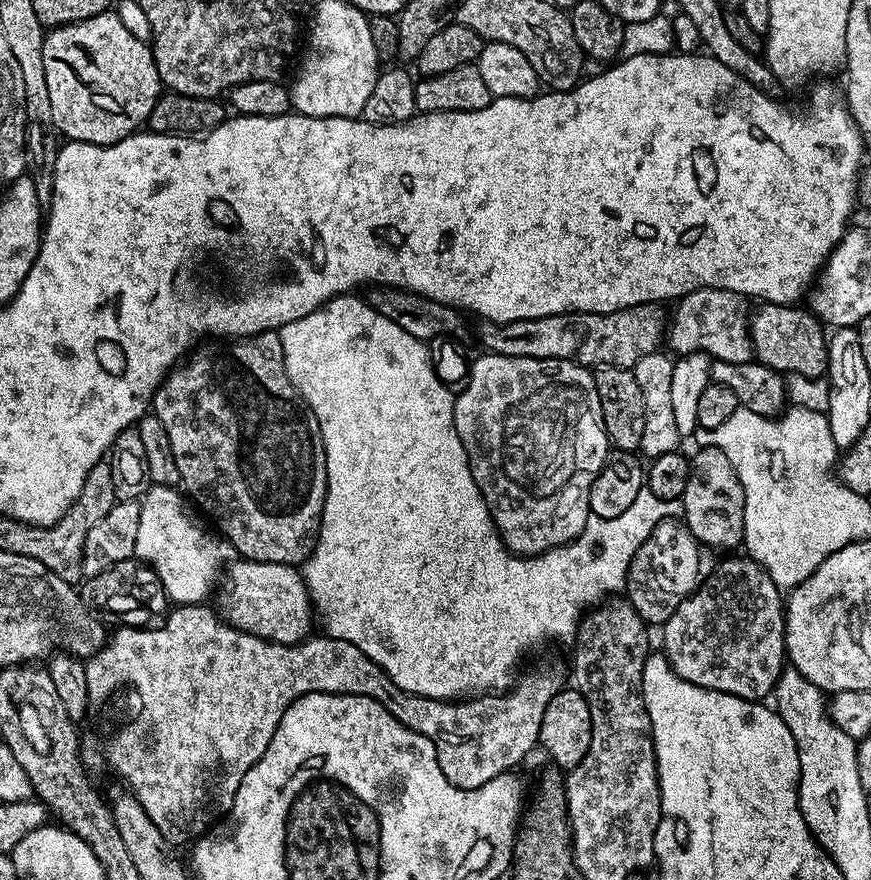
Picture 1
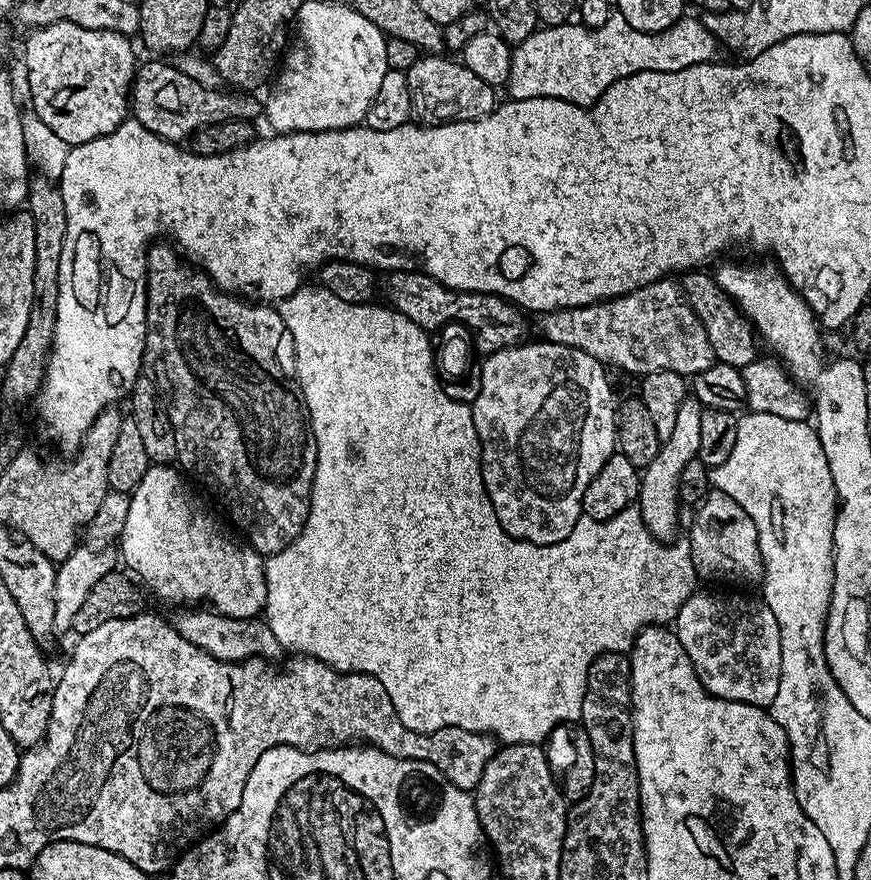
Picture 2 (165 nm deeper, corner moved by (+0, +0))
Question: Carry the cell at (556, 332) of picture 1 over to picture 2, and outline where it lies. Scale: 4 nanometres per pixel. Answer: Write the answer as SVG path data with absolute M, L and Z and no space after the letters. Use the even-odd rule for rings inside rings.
M389 272L385 280L382 292L388 295L387 303L429 334L439 333L448 324L461 324L472 333L472 343L480 354L515 348L527 337L529 317L503 296L447 288L425 272Z

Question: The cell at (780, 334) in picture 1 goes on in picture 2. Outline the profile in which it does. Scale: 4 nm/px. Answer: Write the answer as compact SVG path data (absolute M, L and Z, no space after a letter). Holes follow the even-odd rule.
M693 270L683 273L682 287L688 305L698 314L702 326L706 330L706 338L710 338L710 346L714 350L716 360L726 366L741 370L748 363L757 359L756 340L752 321L740 311L739 306L716 285L715 275L704 270Z

